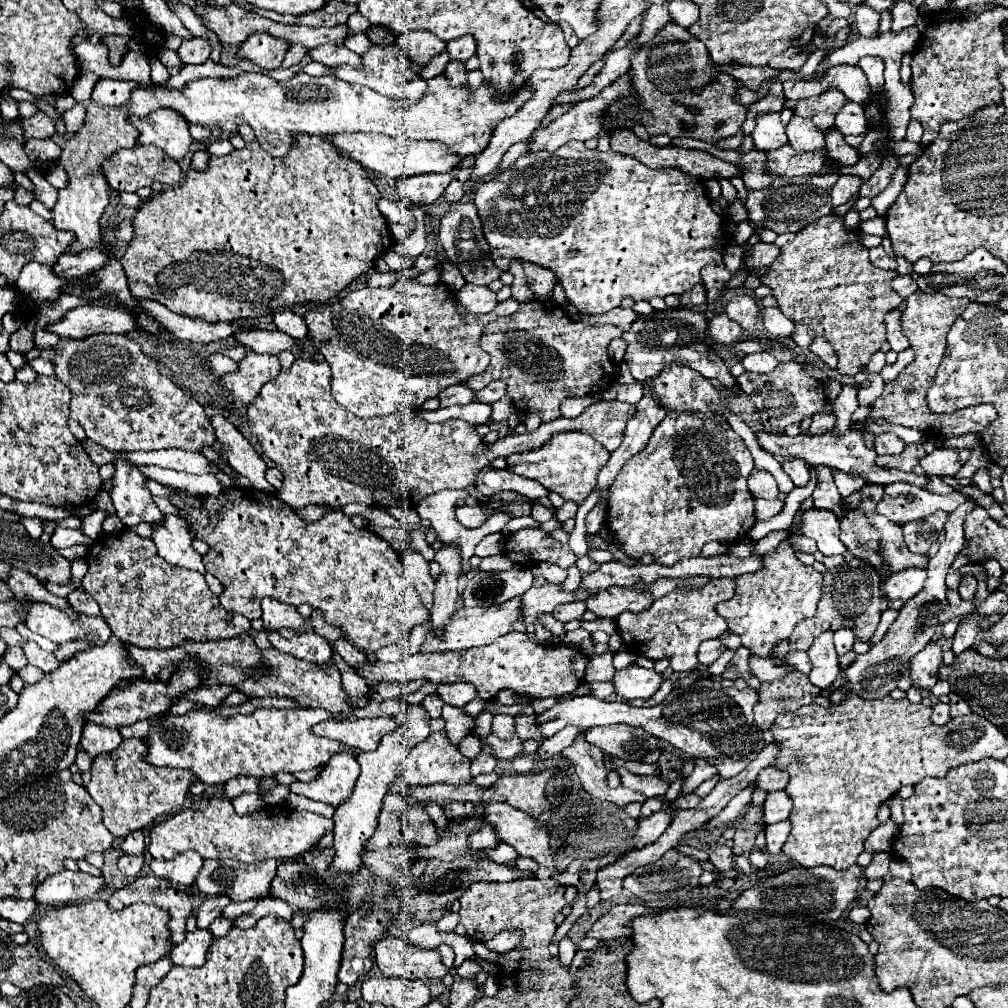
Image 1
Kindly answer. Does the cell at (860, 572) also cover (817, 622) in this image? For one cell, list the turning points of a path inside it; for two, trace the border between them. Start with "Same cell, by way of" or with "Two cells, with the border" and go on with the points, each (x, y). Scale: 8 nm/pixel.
Same cell, by way of (836, 598)

